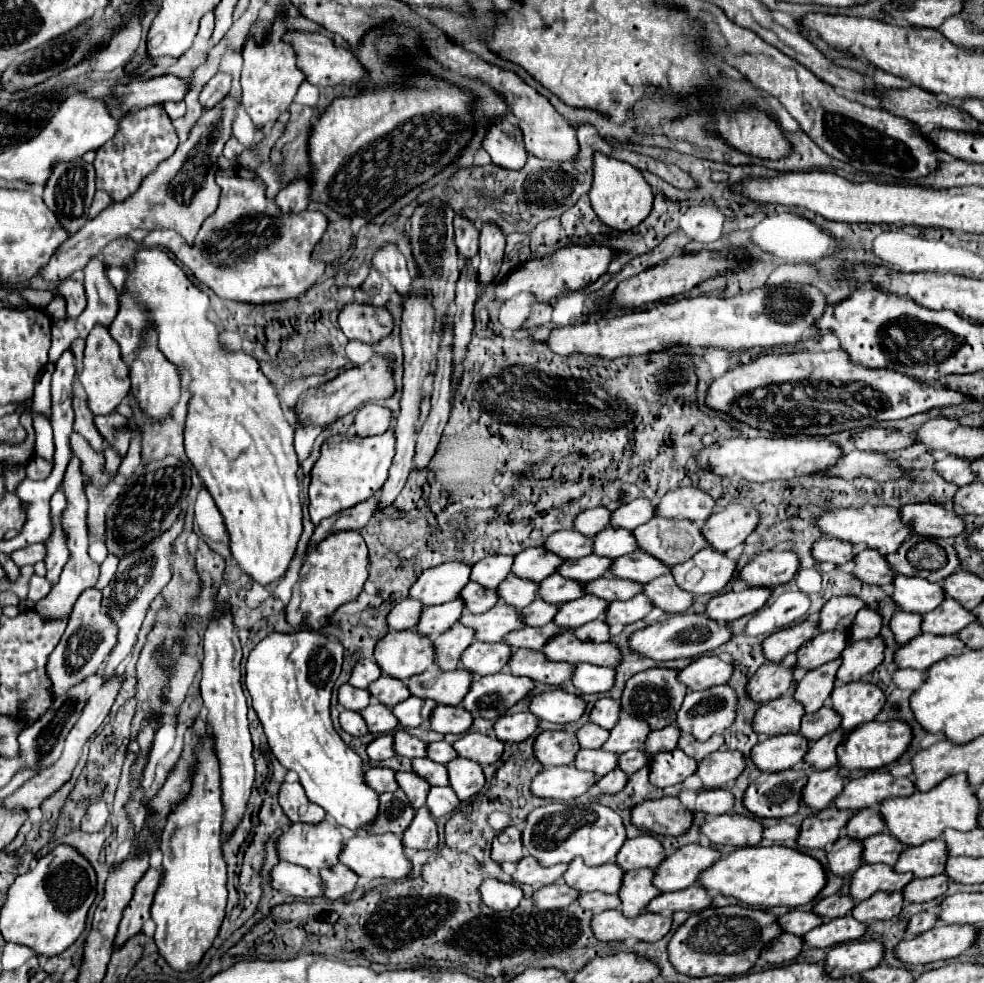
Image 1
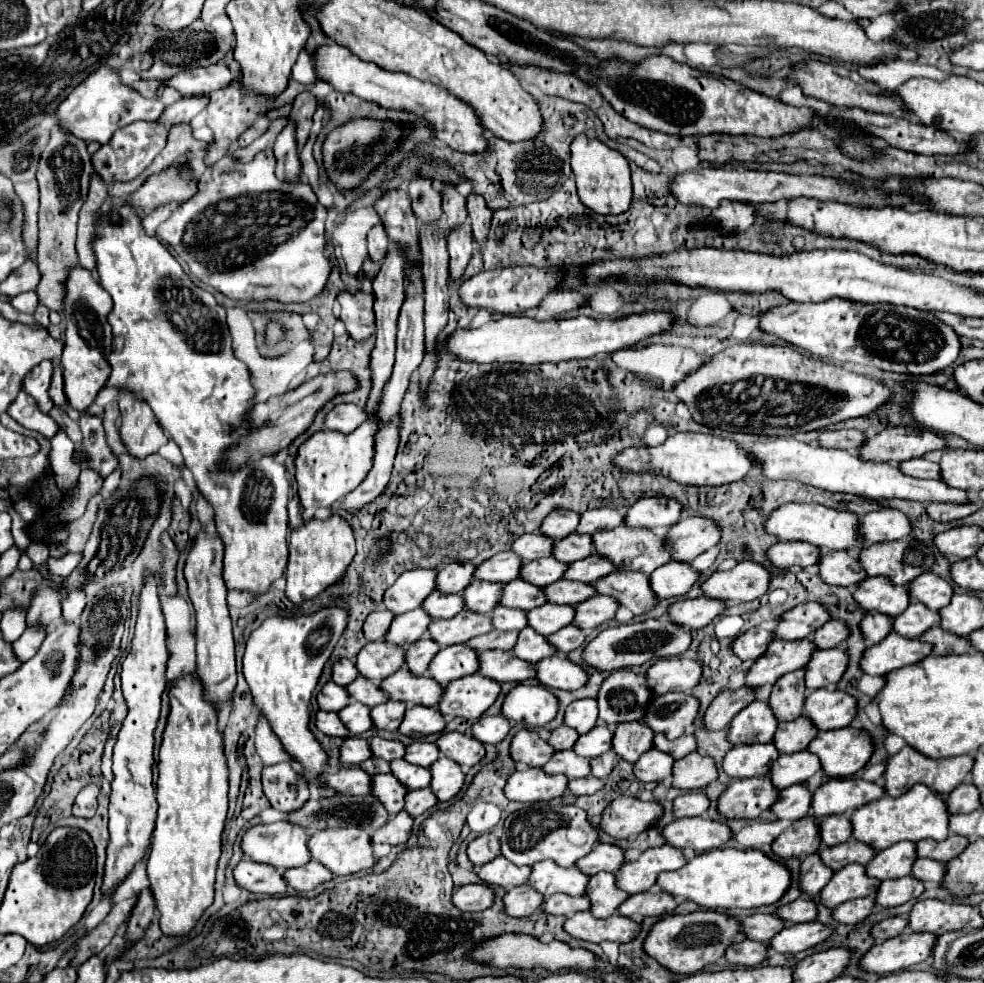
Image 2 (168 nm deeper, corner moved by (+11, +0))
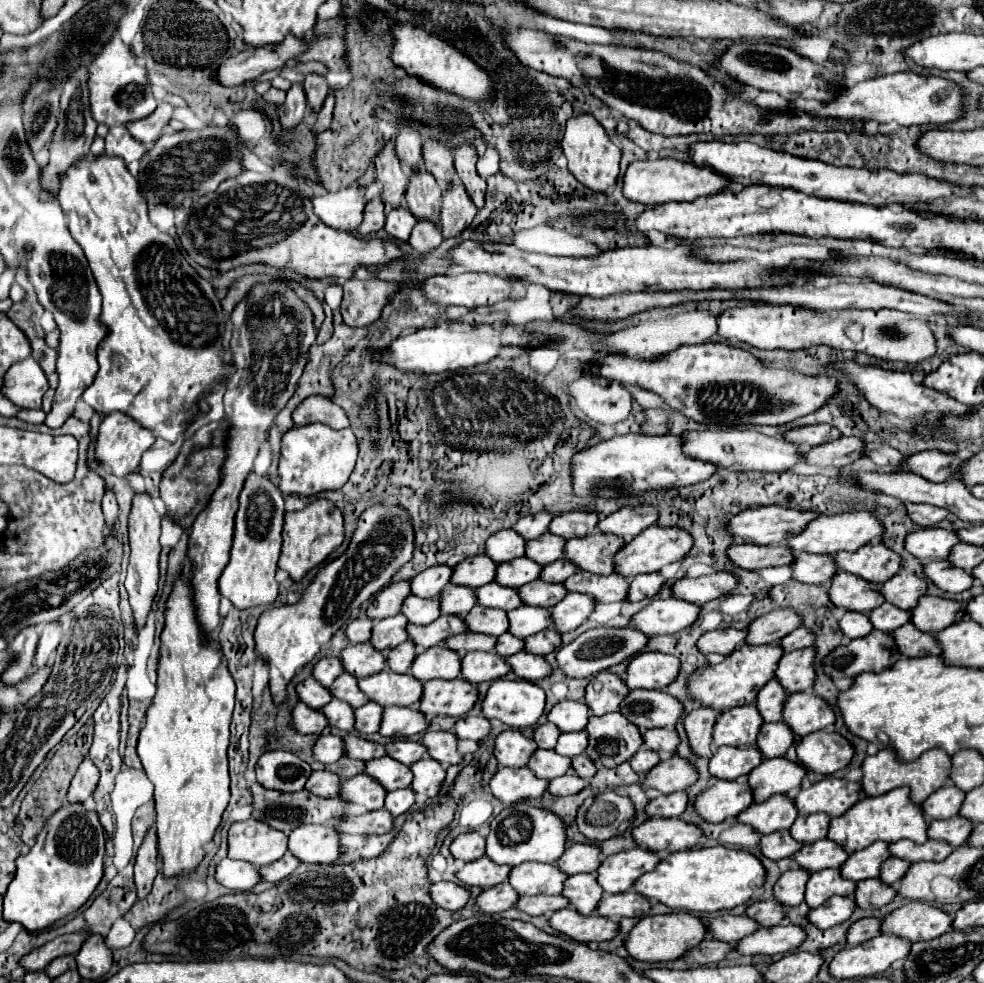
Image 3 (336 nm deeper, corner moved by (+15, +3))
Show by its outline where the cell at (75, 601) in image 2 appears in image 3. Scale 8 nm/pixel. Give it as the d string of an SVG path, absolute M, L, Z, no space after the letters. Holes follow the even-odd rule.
M48 622L42 630L36 649L36 665L39 668L45 666L53 656L62 636L62 624L60 622Z

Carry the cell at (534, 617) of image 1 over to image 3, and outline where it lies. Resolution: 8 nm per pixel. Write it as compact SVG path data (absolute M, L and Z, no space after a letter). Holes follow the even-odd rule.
M474 606L472 612L466 616L470 632L480 632L480 634L490 634L490 636L502 636L508 632L508 616L504 610L498 608L484 608L484 606Z

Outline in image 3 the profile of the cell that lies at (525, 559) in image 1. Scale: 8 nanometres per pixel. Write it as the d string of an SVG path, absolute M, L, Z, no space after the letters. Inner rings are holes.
M476 554L454 566L452 584L480 588L484 584L494 582L496 578L496 562L492 562L486 554Z

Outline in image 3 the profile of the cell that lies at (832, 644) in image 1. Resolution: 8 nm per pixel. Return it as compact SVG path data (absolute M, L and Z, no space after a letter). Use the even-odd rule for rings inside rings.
M744 644L738 650L734 650L722 664L702 668L700 672L694 672L690 678L690 696L708 708L728 710L734 706L752 704L762 690L762 686L774 678L774 672L778 668L778 662L784 654L784 648L780 644L768 644L768 646L750 646Z

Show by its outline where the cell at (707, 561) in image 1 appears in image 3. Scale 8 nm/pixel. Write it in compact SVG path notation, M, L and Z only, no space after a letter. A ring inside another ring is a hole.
M652 572L652 574L642 574L642 576L636 576L630 584L630 590L628 590L628 600L630 602L638 602L638 600L644 600L644 598L652 598L658 594L658 590L664 586L664 576L660 572Z

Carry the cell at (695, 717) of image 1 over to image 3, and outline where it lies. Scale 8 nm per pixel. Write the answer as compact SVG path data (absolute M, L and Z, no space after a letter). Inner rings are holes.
M632 690L620 706L620 714L644 732L648 728L674 728L684 706L668 692Z

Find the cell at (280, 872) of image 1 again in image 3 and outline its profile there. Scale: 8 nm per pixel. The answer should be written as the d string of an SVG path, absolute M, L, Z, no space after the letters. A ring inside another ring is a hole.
M224 858L216 868L216 880L230 890L252 890L262 876L250 862Z

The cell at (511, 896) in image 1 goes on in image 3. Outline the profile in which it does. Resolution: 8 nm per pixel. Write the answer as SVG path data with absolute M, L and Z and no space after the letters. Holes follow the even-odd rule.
M456 882L432 884L430 892L432 892L432 900L436 900L436 904L440 904L442 908L446 908L450 912L462 910L470 900L470 890Z

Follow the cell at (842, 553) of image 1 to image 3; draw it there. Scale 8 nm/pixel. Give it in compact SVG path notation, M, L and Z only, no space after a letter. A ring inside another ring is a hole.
M742 542L742 544L732 544L728 556L736 566L746 570L762 570L768 566L784 566L794 562L794 552L788 544L766 546L766 544Z

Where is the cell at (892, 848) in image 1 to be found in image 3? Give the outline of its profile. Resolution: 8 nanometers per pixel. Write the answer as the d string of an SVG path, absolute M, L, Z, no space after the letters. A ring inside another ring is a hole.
M826 838L820 842L806 844L792 858L798 862L798 866L806 868L808 872L818 872L822 868L840 868L840 864L848 860L848 856L850 854L840 844Z

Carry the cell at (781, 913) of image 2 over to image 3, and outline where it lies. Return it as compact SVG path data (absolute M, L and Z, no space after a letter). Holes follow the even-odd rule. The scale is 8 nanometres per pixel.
M772 898L772 900L750 904L746 916L754 918L760 926L776 926L786 918L786 908Z

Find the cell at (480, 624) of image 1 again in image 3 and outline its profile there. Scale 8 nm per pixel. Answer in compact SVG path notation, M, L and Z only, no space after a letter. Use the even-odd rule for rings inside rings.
M444 614L428 626L408 624L408 636L420 648L432 648L432 646L444 642L446 638L450 638L454 634L464 634L464 632L468 632L468 626L466 626L464 618L456 616L456 614Z

